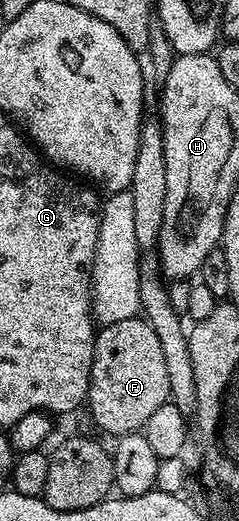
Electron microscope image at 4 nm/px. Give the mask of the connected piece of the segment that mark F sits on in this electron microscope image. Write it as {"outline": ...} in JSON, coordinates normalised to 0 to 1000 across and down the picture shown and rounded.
{"outline":[[[573,608],[431,622],[402,637],[385,727],[368,735],[360,768],[389,808],[464,839],[540,835],[552,827],[586,827],[661,777],[707,766],[711,724],[695,724],[678,662],[615,612]]]}

